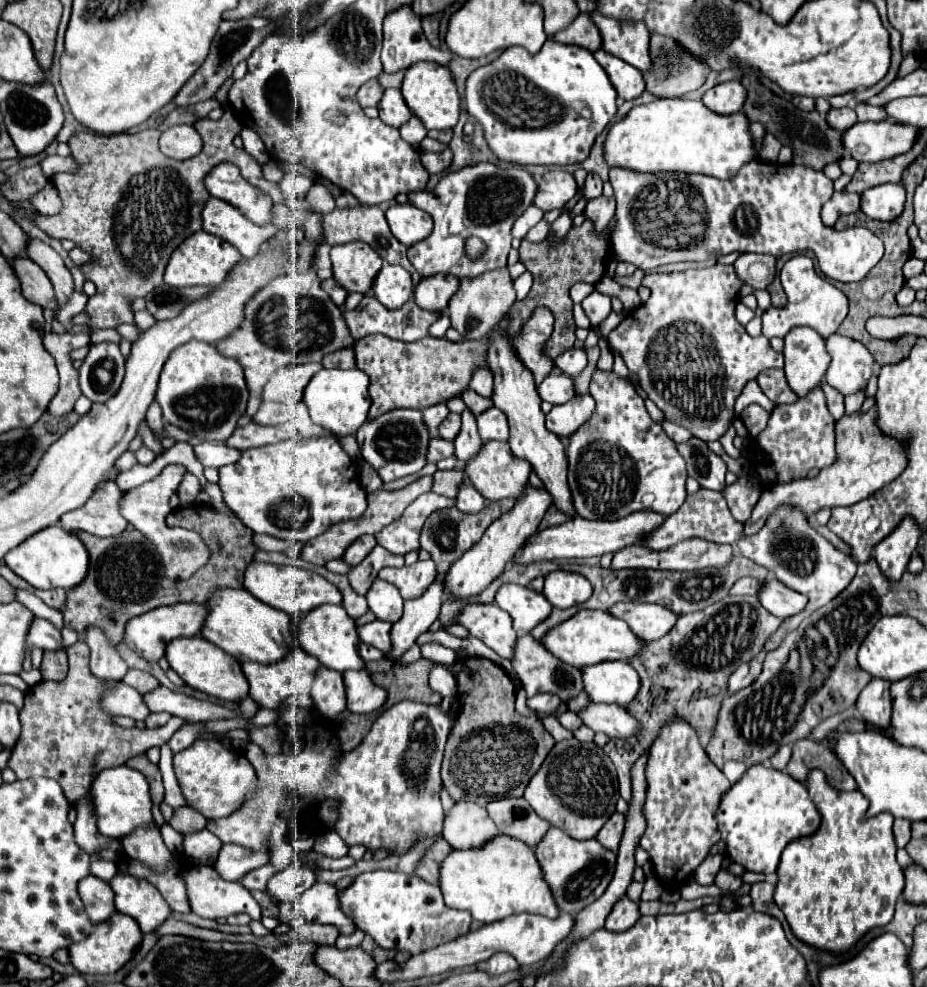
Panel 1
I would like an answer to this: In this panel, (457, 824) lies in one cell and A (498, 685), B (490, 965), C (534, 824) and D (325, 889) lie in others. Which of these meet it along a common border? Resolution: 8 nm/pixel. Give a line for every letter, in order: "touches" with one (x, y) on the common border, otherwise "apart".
A: touches (471, 802)
B: apart
C: touches (492, 820)
D: apart

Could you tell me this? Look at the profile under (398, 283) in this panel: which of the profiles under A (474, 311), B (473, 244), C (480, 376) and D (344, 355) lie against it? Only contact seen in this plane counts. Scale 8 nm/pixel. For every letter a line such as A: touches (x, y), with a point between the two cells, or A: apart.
A: apart
B: apart
C: apart
D: apart

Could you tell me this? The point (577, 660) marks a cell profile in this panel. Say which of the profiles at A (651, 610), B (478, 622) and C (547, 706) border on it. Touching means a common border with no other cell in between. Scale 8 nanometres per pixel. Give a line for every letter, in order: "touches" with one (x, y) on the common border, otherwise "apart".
A: touches (627, 625)
B: apart
C: apart

